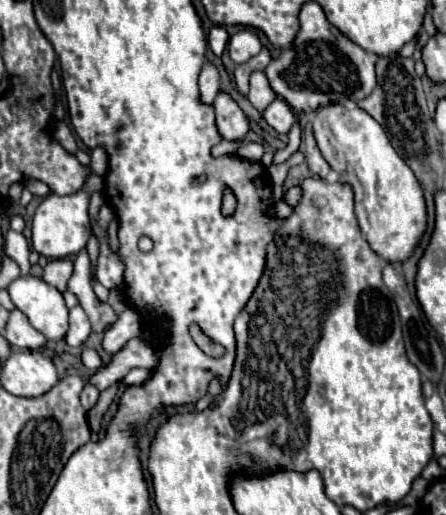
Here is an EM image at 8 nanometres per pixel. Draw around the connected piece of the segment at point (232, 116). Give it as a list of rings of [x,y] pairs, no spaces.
[[[218,92],[216,100],[214,100],[214,110],[216,110],[216,124],[218,124],[218,132],[222,138],[228,140],[242,140],[248,130],[248,118],[242,112],[242,108],[238,106],[238,102],[228,94],[228,92]]]

